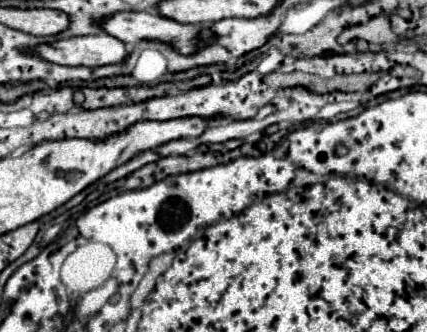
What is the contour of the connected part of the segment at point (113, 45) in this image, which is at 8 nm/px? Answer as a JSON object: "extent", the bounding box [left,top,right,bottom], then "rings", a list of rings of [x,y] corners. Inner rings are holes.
{"extent":[29,34,127,68],"rings":[[[109,34],[63,38],[51,44],[29,48],[29,52],[53,64],[89,66],[89,68],[103,66],[103,64],[117,64],[123,62],[127,56],[125,44]]]}

